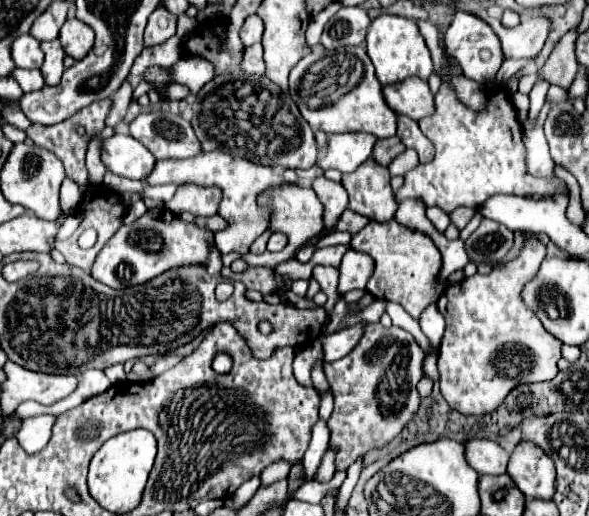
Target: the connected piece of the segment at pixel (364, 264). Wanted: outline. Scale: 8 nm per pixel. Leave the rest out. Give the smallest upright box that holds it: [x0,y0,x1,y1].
[338,249,374,295]

